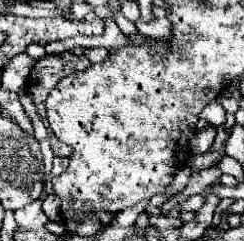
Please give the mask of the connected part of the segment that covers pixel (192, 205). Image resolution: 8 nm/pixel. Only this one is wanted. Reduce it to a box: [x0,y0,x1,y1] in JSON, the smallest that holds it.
[166,194,205,219]

